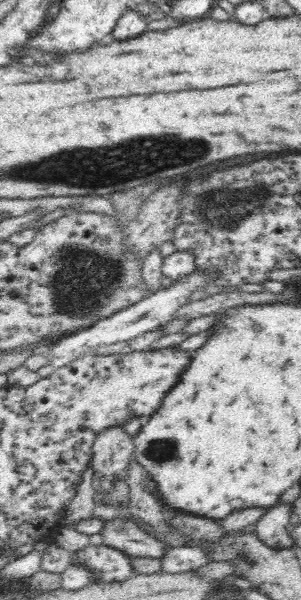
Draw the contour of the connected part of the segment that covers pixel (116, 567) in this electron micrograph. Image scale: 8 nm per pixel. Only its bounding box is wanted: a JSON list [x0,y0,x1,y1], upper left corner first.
[70,544,138,582]

